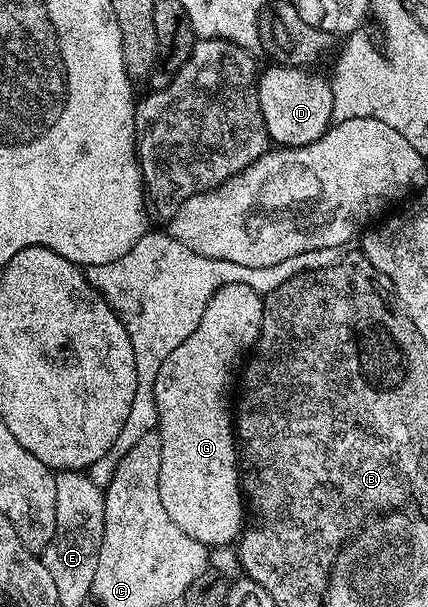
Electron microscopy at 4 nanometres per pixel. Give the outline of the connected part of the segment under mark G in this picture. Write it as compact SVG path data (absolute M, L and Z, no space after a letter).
M225 285L215 293L207 303L203 311L203 319L199 319L199 327L171 351L167 359L163 359L163 367L159 367L159 375L155 375L155 403L157 404L157 424L161 435L161 462L159 463L159 499L163 503L163 511L171 515L171 523L179 527L179 531L187 531L191 539L199 539L207 547L213 545L225 545L236 542L241 536L243 528L243 515L239 513L239 503L241 504L241 492L239 486L239 463L237 460L237 449L235 446L235 421L231 416L231 397L229 401L229 380L233 377L233 368L242 360L241 353L248 354L253 346L257 343L257 336L261 333L261 324L263 323L263 311L265 302L262 294L255 292L251 287L246 285Z

